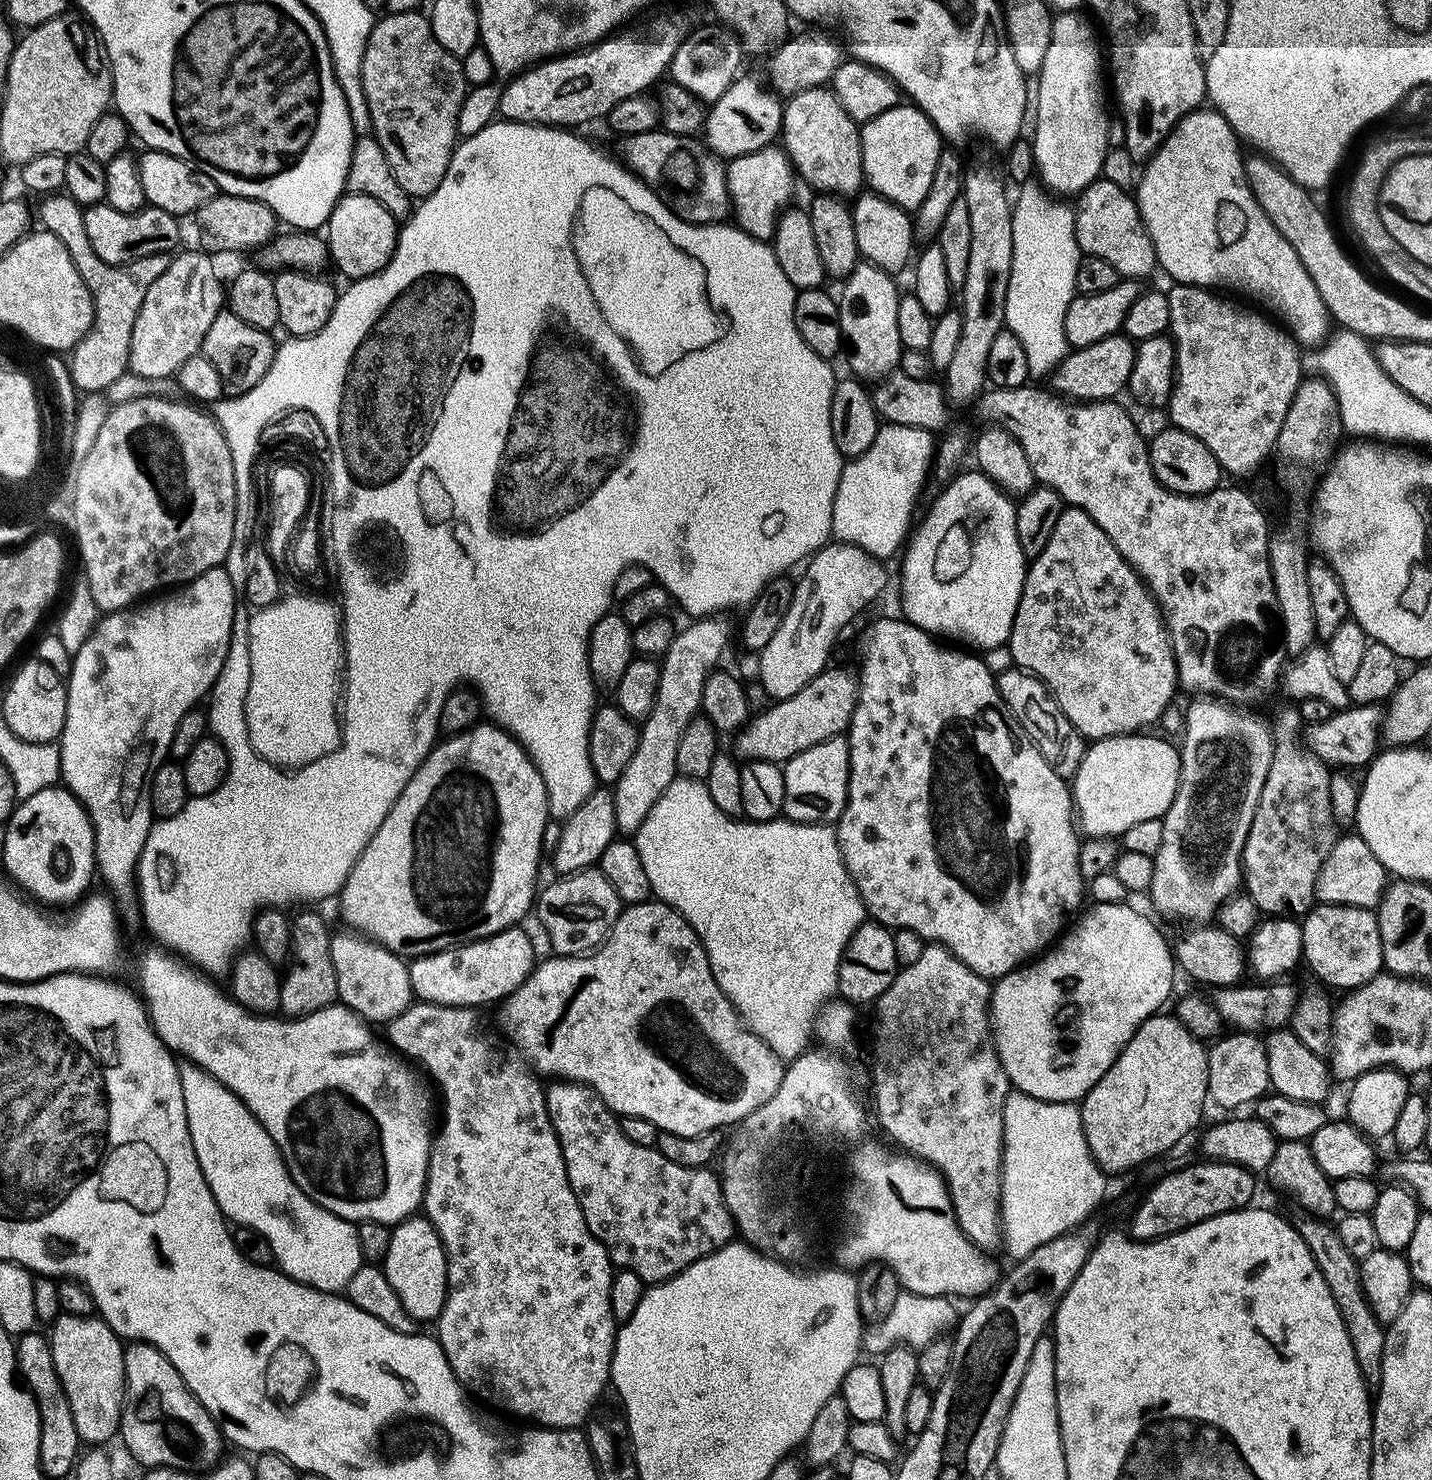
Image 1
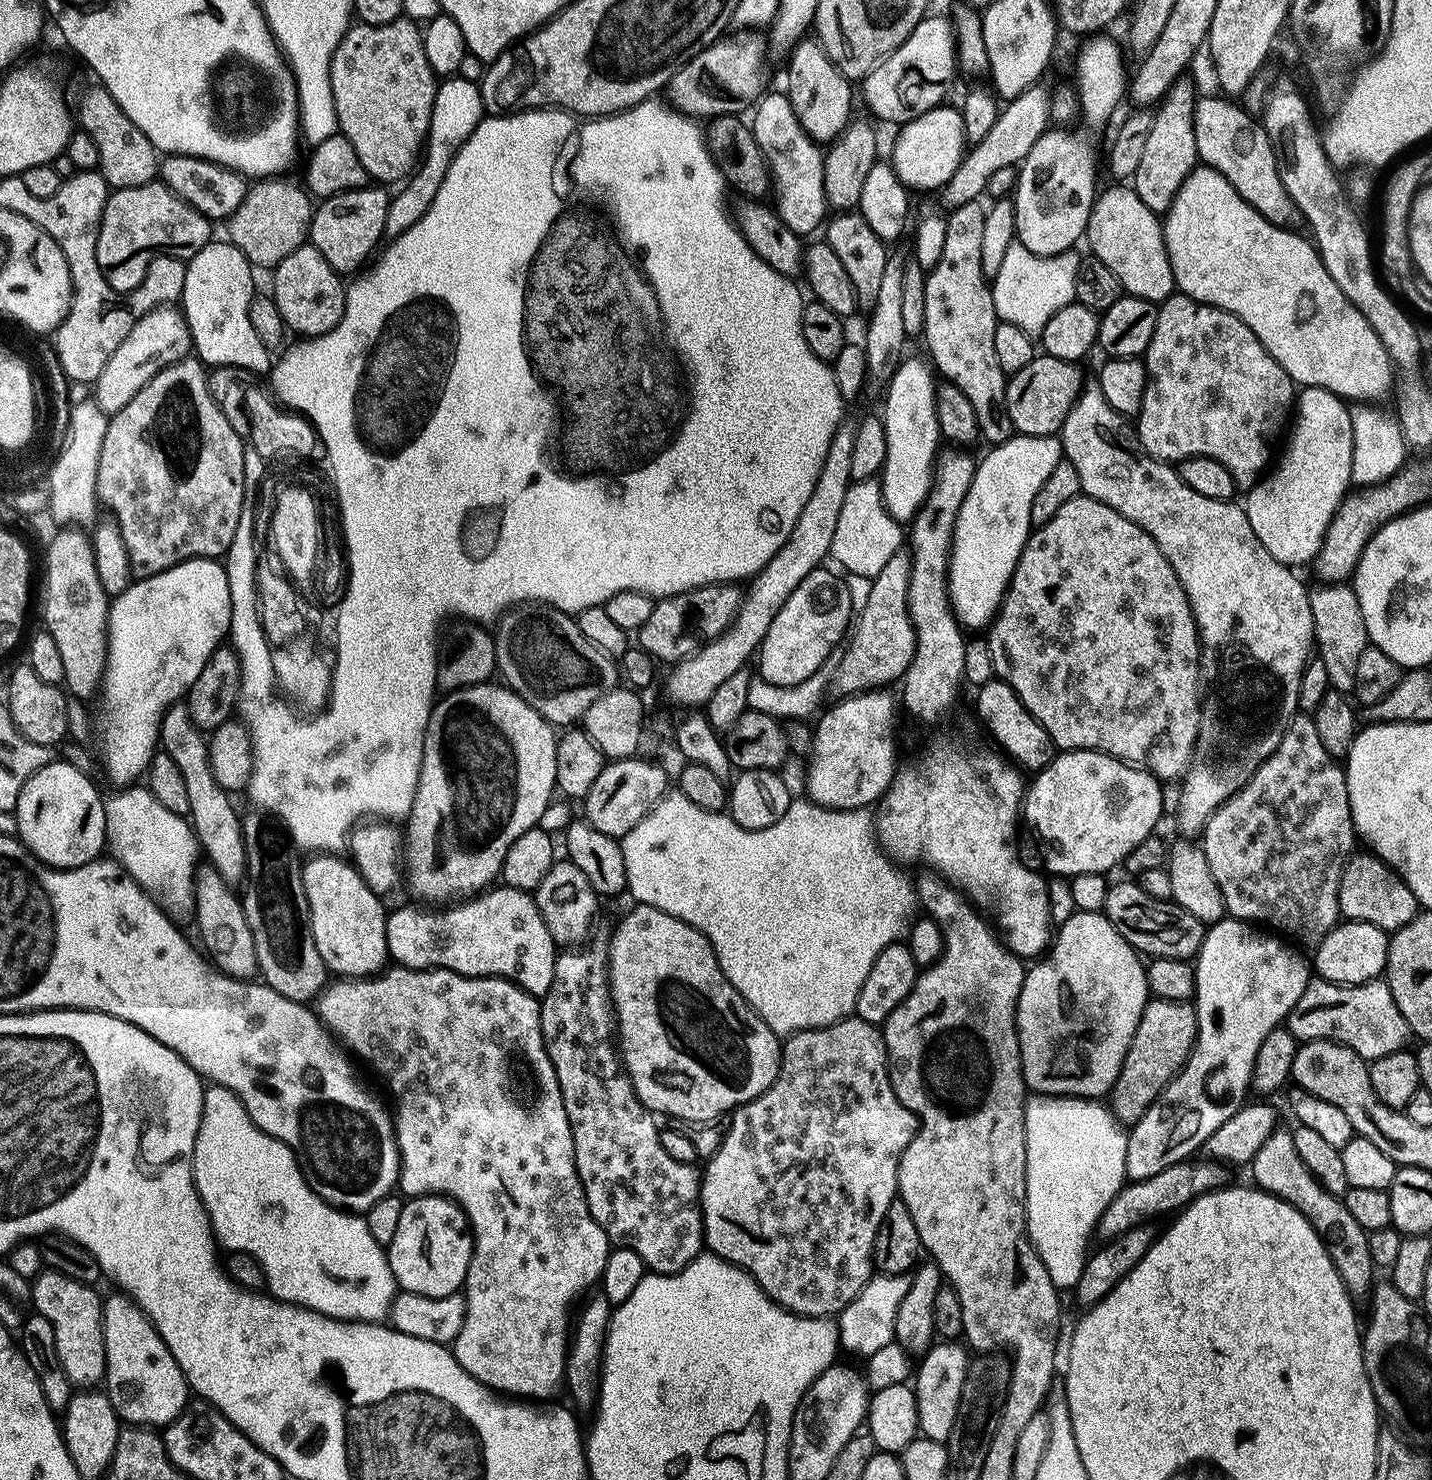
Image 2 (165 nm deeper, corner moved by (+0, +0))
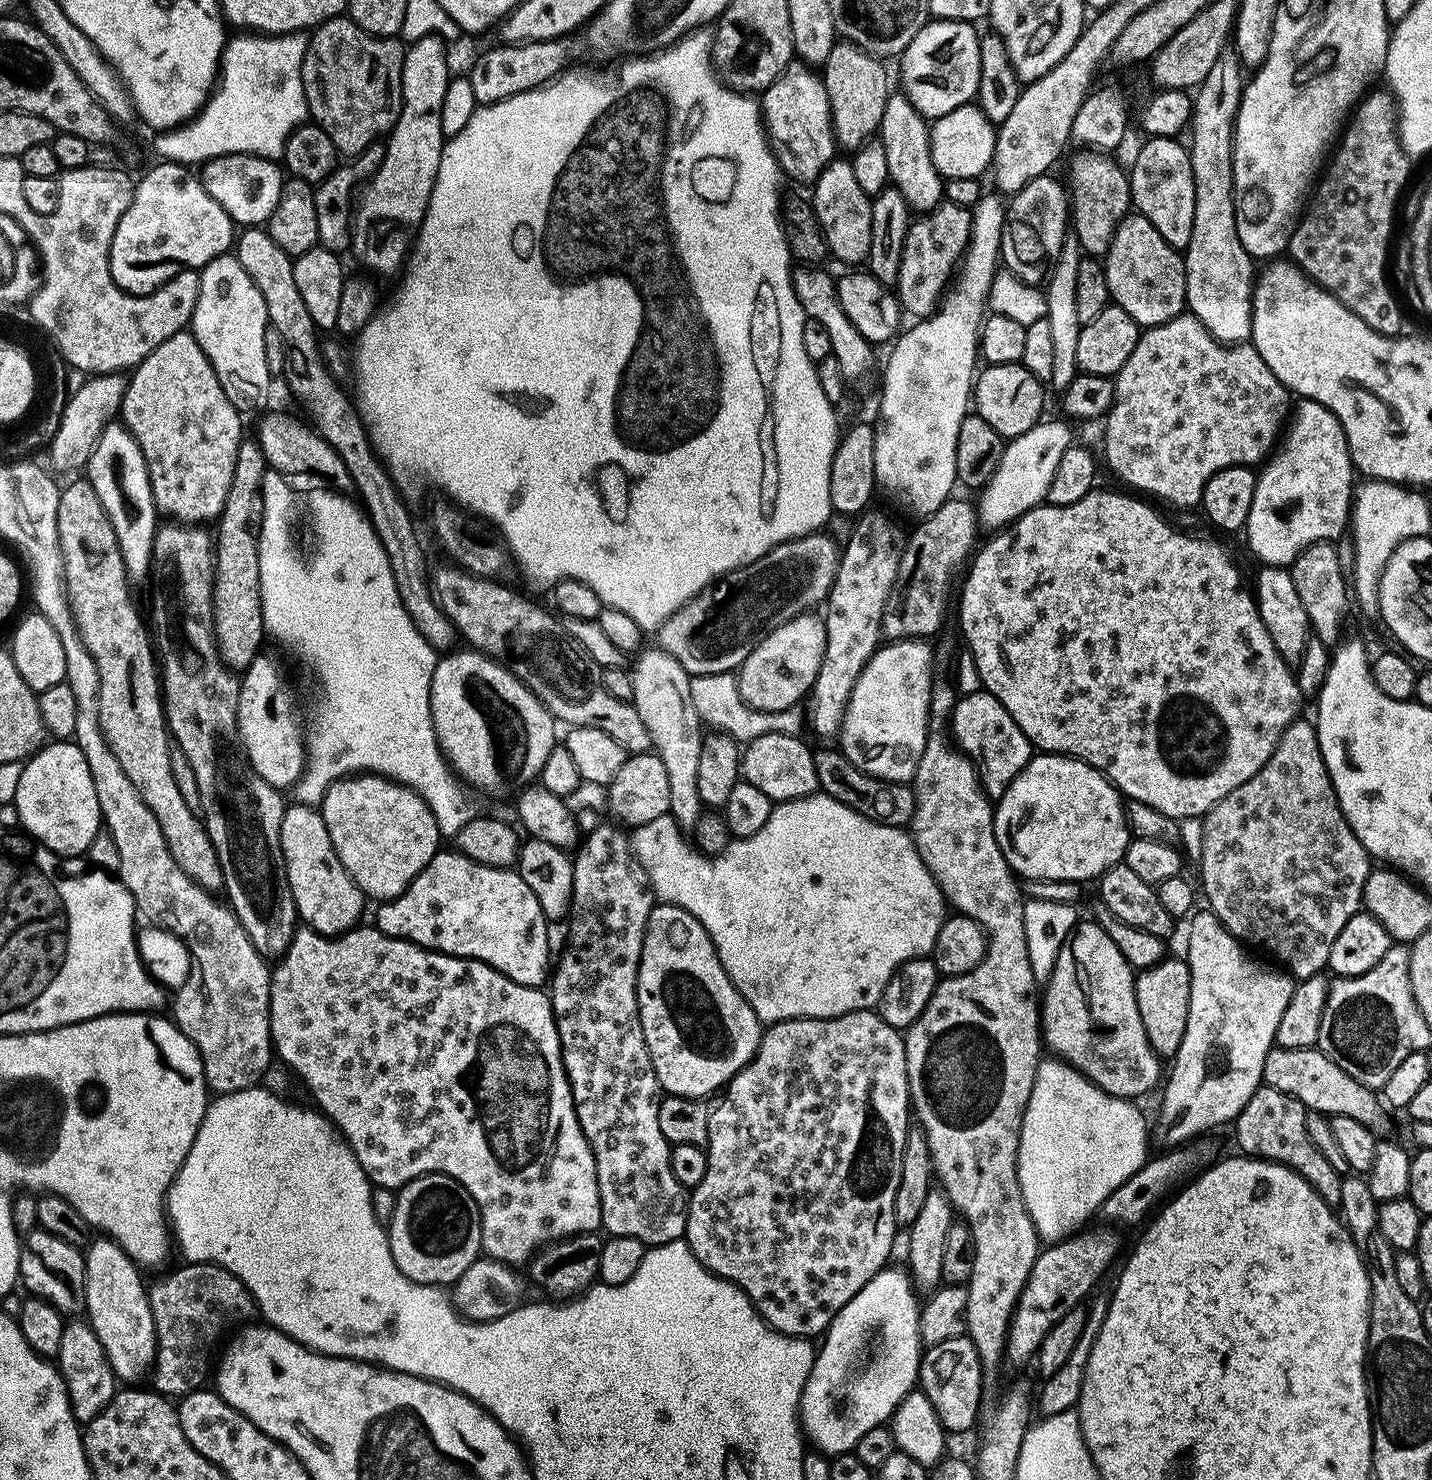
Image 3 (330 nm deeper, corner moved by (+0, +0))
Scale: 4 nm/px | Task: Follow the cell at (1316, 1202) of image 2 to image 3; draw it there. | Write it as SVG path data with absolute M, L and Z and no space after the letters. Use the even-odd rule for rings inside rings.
M1267 1086L1259 1087L1246 1106L1236 1116L1236 1144L1245 1156L1271 1160L1294 1170L1322 1199L1333 1206L1339 1205L1342 1198L1342 1182L1344 1176L1321 1154L1314 1142L1310 1142L1310 1133L1306 1131L1306 1114L1308 1109L1298 1098L1290 1098L1290 1094L1282 1094L1282 1090L1274 1090Z

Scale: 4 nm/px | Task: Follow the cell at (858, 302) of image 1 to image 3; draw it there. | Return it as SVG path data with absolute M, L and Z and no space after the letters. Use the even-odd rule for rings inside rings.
M833 158L822 170L822 174L811 185L810 203L817 221L823 243L841 260L844 266L860 266L870 254L870 218L872 217L872 200L862 190L858 178L852 169L851 159Z

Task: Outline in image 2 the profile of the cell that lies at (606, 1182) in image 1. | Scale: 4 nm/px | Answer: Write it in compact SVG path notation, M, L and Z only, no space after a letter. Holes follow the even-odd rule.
M597 938L589 939L587 942L581 943L579 946L569 947L567 950L561 951L557 955L556 961L554 962L554 982L550 982L550 990L545 996L540 1000L540 1025L542 1026L542 1034L544 1035L544 1045L546 1050L550 1054L550 1062L554 1066L554 1074L558 1078L558 1086L562 1090L562 1102L566 1106L566 1118L570 1122L570 1134L574 1138L574 1158L576 1159L576 1169L578 1170L578 1178L582 1182L582 1190L584 1191L584 1197L588 1203L588 1209L590 1214L594 1218L594 1222L598 1222L598 1226L602 1226L602 1230L608 1235L609 1241L615 1247L618 1248L632 1248L638 1254L638 1258L642 1258L645 1269L651 1270L653 1273L662 1276L675 1276L677 1272L681 1272L691 1260L695 1260L697 1256L701 1255L705 1251L706 1245L704 1242L704 1224L703 1224L703 1214L700 1211L700 1183L701 1183L701 1173L699 1171L695 1172L695 1167L692 1164L683 1164L678 1162L674 1158L670 1158L670 1154L666 1154L666 1150L662 1150L662 1142L660 1141L660 1128L658 1123L656 1124L657 1117L653 1113L649 1112L647 1106L638 1099L636 1092L632 1088L632 1083L628 1077L627 1072L624 1071L624 1066L620 1058L620 1053L618 1051L617 1045L613 1043L614 1040L614 1009L612 1007L612 990L608 986L608 946L609 941L596 940Z

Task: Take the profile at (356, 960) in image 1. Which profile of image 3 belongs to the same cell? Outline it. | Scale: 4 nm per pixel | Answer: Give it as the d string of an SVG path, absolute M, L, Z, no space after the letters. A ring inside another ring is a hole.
M289 803L284 809L280 837L297 917L323 936L341 936L357 927L361 923L366 897L339 861L321 809L311 804Z

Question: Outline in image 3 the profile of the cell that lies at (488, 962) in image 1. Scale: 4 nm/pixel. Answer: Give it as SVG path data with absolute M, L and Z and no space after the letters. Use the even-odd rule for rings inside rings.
M440 850L433 860L419 873L402 894L398 894L393 900L383 901L379 905L380 908L376 912L375 927L379 928L382 934L393 936L399 940L408 940L412 944L417 944L423 948L428 948L432 952L444 952L447 956L461 956L467 960L481 960L484 964L489 964L494 970L498 970L506 978L510 978L514 982L518 982L527 988L543 989L550 980L550 960L548 964L548 927L550 921L544 915L542 906L538 902L538 898L534 898L534 890L530 890L530 886L526 886L526 882L520 876L519 871L513 870L511 867L495 868L490 865L482 865L477 861L471 860L470 857L464 856L457 850Z

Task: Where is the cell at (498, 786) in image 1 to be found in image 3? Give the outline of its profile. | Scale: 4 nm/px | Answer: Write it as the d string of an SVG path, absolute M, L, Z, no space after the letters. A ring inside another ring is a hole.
M452 650L441 655L432 675L430 710L436 741L440 743L440 751L444 753L452 771L469 789L477 788L488 796L511 797L512 784L531 785L546 766L546 758L550 758L552 749L558 744L557 721L511 668L479 650L460 651Z

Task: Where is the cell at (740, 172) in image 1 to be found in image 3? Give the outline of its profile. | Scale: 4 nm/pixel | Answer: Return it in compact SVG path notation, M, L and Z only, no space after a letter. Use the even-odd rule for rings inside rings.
M793 62L776 81L759 97L758 103L764 121L764 130L768 134L768 142L780 163L780 171L785 177L797 180L800 184L811 186L822 174L825 166L837 155L836 135L832 132L832 115L830 102L826 98L826 86L819 75L816 76L811 67L803 62Z

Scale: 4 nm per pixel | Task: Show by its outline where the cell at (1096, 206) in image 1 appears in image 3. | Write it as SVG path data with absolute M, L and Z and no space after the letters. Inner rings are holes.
M1129 214L1118 226L1114 238L1108 247L1107 256L1103 257L1104 273L1106 274L1106 286L1111 303L1117 304L1141 329L1153 328L1162 322L1170 322L1170 318L1181 315L1186 308L1186 274L1184 273L1184 257L1175 248L1171 248L1150 226L1150 222L1139 214Z

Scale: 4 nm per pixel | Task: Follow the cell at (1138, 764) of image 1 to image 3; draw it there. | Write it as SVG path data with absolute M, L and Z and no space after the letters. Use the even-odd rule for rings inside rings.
M1036 754L1010 782L995 805L996 837L1001 842L1012 839L1010 863L1017 877L1034 880L1095 881L1108 868L1124 859L1130 839L1130 823L1122 793L1108 781L1108 777L1086 762L1073 756Z

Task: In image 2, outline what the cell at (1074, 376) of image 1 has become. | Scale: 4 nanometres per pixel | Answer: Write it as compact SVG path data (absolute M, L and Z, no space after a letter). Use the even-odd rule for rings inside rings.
M1038 354L1022 370L1011 373L1008 376L1008 389L1006 390L1006 410L1010 414L1010 422L1013 429L1021 436L1054 436L1057 435L1066 418L1066 414L1074 406L1074 402L1080 396L1080 391L1086 387L1086 380L1080 373L1079 363L1054 358L1047 354Z

